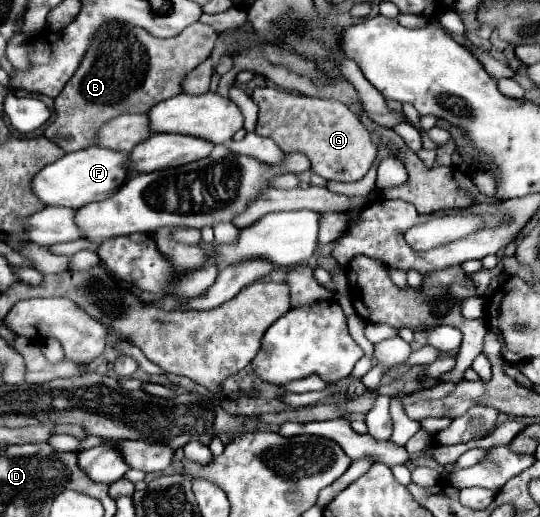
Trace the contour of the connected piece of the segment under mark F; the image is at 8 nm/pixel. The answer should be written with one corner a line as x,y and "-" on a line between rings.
84,148
78,152
64,154
60,160
44,166
32,180
32,192
44,206
66,206
66,208
80,208
78,204
98,202
108,198
126,182
130,176
126,168
126,152
112,152
106,148

